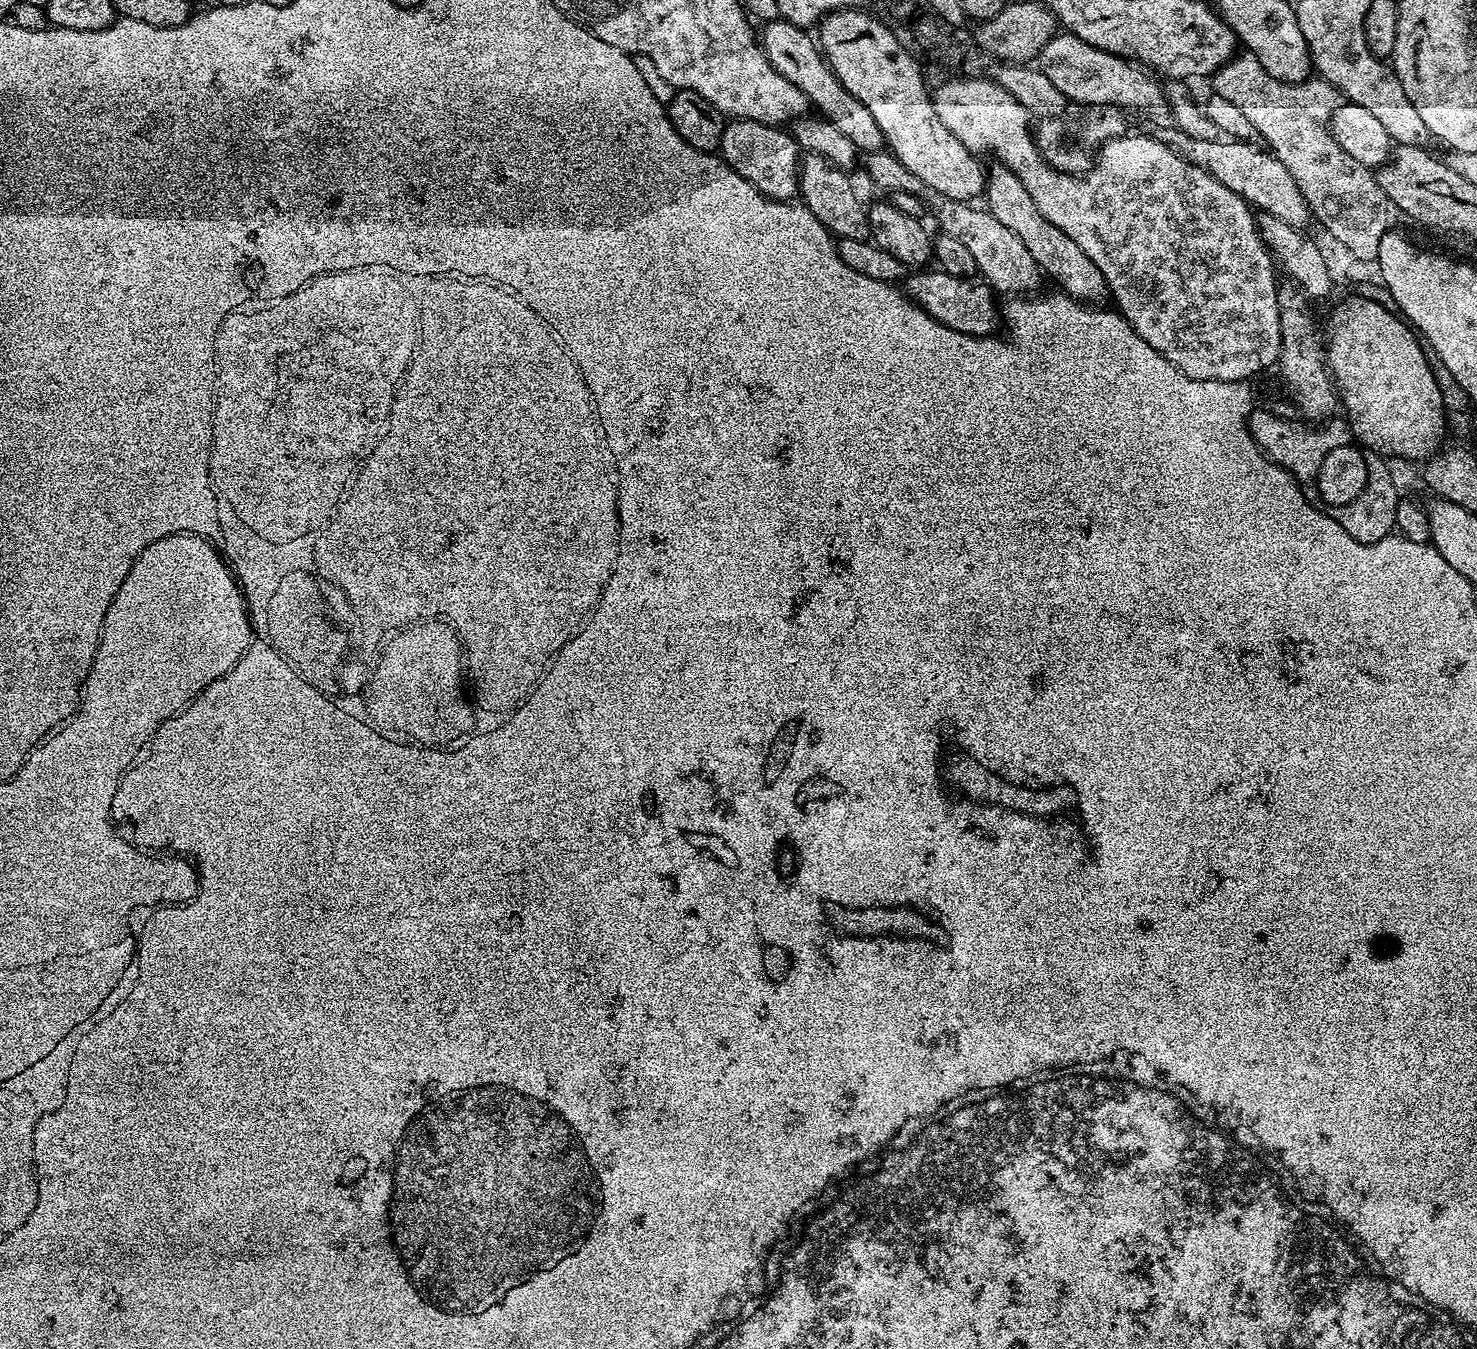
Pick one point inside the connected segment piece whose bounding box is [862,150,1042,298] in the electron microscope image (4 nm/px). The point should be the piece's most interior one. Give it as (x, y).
(1001, 260)

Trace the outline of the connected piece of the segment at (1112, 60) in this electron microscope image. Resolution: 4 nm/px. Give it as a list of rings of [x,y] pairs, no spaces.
[[[1064,30],[1052,36],[1046,46],[1042,46],[1038,57],[1038,66],[1058,90],[1073,104],[1100,104],[1096,106],[1107,106],[1112,110],[1125,110],[1124,108],[1137,108],[1140,112],[1156,112],[1165,107],[1165,89],[1161,81],[1151,71],[1145,70],[1139,63],[1131,59],[1115,56],[1113,52],[1098,50],[1090,46],[1090,42],[1082,42],[1073,32]]]

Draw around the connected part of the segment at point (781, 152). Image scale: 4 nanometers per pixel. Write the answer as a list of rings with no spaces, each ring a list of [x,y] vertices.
[[[729,119],[724,126],[719,155],[750,186],[767,196],[770,200],[792,200],[800,186],[800,161],[802,149],[796,145],[791,131],[774,124],[763,124],[753,120]]]

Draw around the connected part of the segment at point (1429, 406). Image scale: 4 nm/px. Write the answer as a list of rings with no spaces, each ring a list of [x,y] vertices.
[[[1356,296],[1338,305],[1328,320],[1328,328],[1326,324],[1328,371],[1332,374],[1339,403],[1348,411],[1346,423],[1352,430],[1355,443],[1385,458],[1401,456],[1404,460],[1423,462],[1436,455],[1444,436],[1446,411],[1443,396],[1432,373],[1429,353],[1418,336],[1417,340],[1390,309],[1364,296]]]

